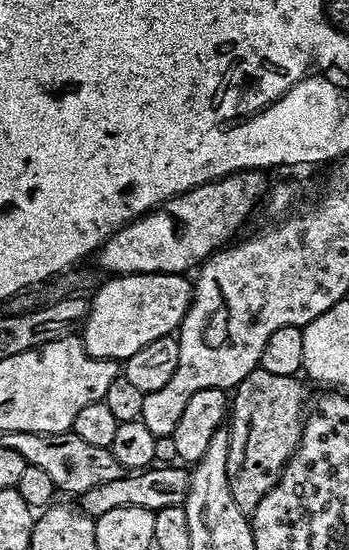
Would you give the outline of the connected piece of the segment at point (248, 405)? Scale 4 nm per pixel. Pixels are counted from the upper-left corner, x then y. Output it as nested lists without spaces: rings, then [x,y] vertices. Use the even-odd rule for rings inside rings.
[[[259,368],[257,370],[253,370],[252,372],[248,372],[248,376],[244,376],[244,380],[233,391],[232,413],[228,418],[228,429],[230,432],[230,443],[228,444],[228,488],[232,488],[232,500],[236,500],[236,508],[240,508],[243,514],[247,516],[253,515],[256,504],[260,504],[260,500],[264,500],[264,496],[268,496],[268,492],[272,492],[272,488],[278,482],[284,467],[286,467],[287,460],[292,457],[296,447],[299,444],[299,438],[302,435],[304,417],[306,414],[306,407],[304,408],[306,392],[303,384],[299,380],[301,379],[295,375],[273,375],[272,372]]]

